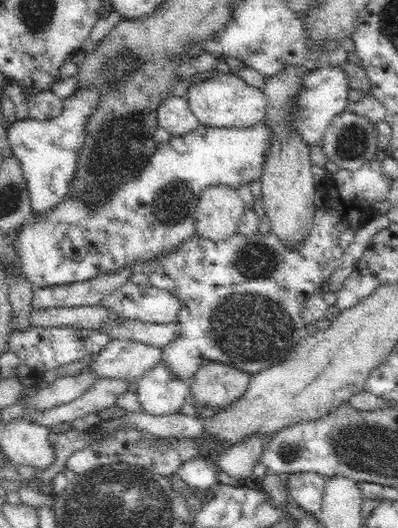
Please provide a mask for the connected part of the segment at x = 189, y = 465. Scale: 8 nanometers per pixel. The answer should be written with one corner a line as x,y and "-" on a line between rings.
202,457
182,460
175,476
184,480
189,486
200,489
211,487
217,481
218,471
214,458

